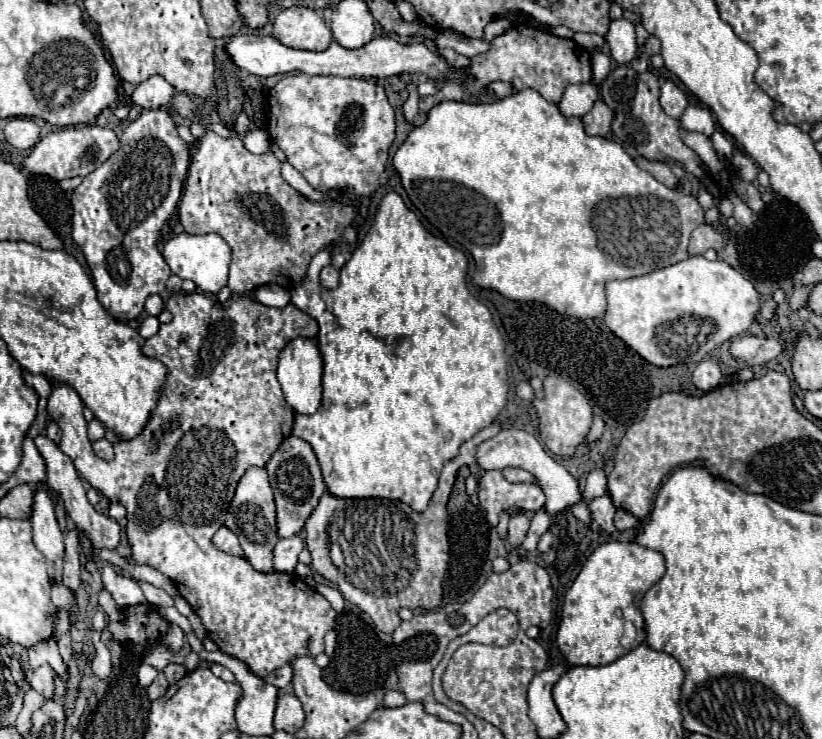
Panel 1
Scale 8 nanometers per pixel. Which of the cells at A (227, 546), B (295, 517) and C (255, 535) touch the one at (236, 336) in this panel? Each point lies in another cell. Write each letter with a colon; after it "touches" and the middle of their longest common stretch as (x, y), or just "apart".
A: touches (218, 547)
B: touches (276, 450)
C: touches (236, 488)

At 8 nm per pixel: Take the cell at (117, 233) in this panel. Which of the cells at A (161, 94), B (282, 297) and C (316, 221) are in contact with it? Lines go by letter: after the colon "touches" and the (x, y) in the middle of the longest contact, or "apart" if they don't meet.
A: touches (156, 108)
B: apart
C: touches (184, 182)

